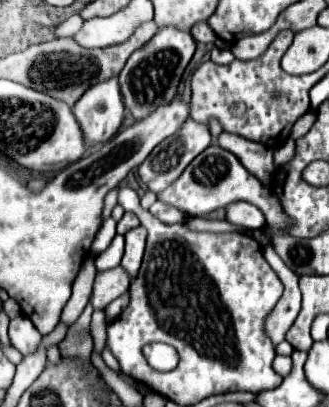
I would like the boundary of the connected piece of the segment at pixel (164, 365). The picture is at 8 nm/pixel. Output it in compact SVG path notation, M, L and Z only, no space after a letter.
M150 343L142 351L144 351L148 365L156 371L172 371L178 365L176 349L166 343Z

